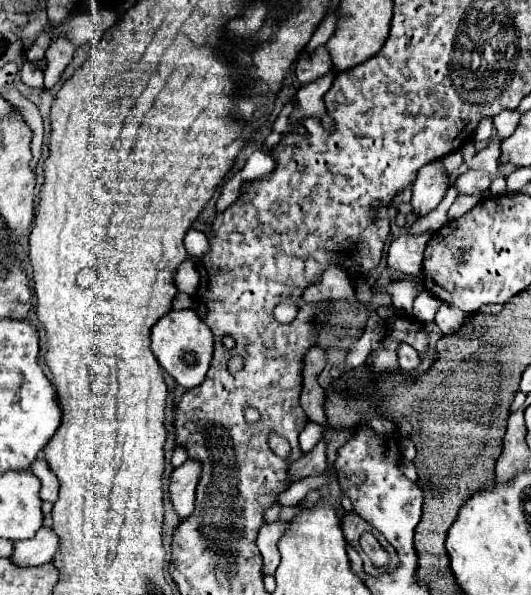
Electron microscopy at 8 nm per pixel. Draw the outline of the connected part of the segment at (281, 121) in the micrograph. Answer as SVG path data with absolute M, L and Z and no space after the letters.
M293 96L292 99L285 107L282 109L277 119L272 125L271 131L277 132L280 134L286 133L289 126L289 115L294 108L294 103L296 103L296 97Z

